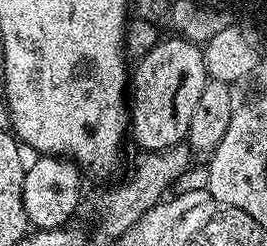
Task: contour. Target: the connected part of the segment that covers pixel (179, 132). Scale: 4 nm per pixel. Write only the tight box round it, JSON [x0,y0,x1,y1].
[132,39,208,152]

